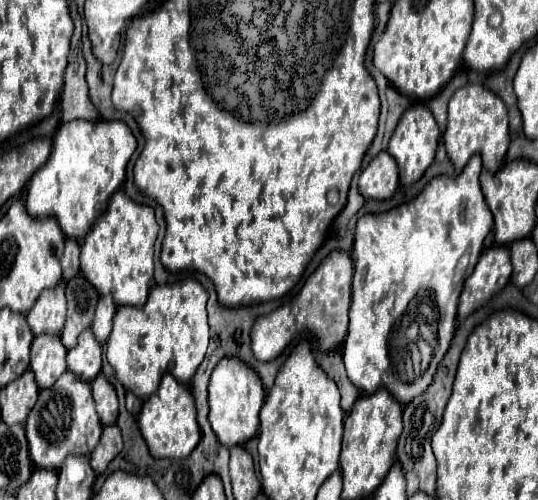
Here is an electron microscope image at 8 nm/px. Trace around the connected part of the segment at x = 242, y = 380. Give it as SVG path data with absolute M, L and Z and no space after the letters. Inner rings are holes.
M223 358L209 382L209 422L213 432L225 446L245 444L259 430L259 410L265 402L265 388L257 372L253 372L239 358Z

